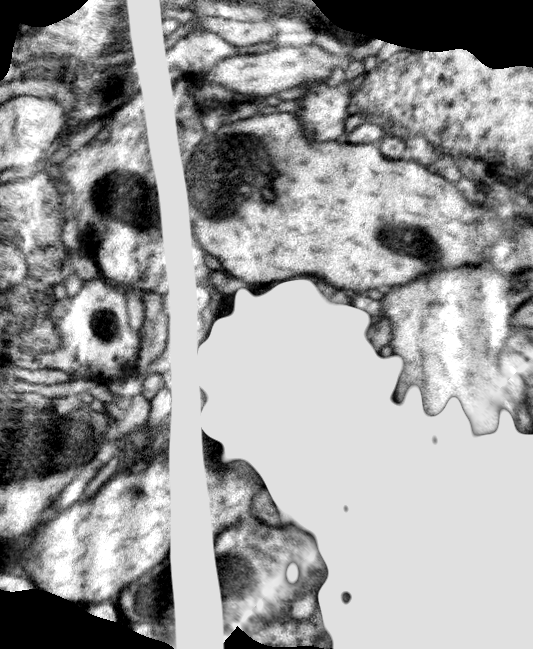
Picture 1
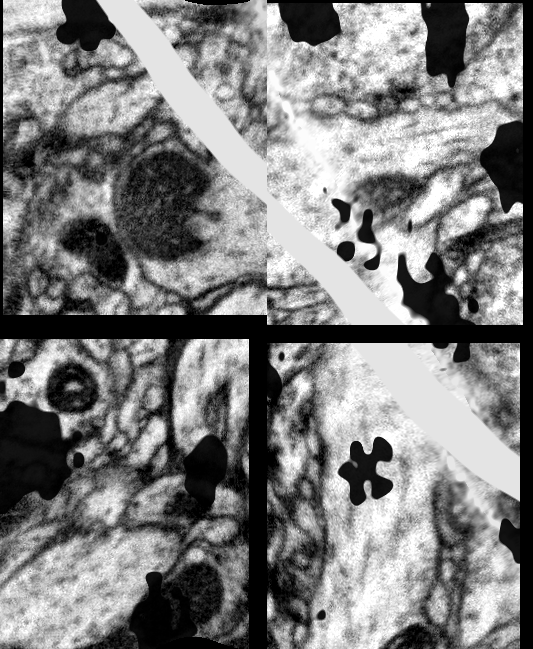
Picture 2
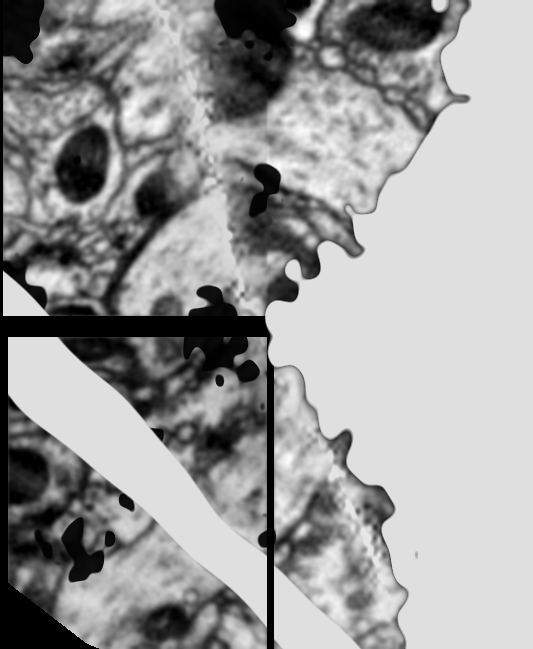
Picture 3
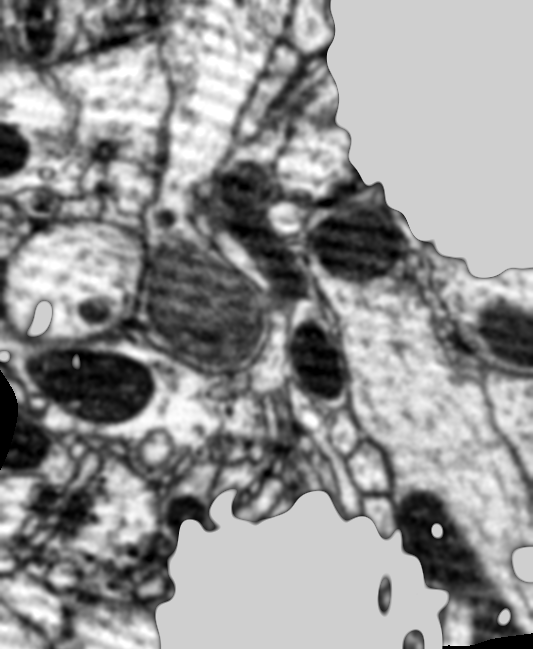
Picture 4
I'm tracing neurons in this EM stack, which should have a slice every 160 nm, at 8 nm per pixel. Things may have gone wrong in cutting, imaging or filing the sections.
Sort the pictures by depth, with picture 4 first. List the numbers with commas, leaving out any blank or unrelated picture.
4, 3, 2, 1

